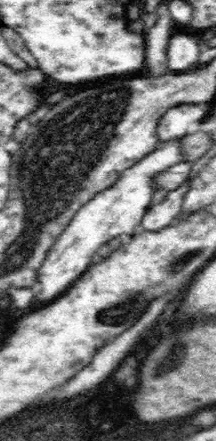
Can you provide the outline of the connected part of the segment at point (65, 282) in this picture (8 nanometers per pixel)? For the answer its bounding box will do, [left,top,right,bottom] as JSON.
[31,139,185,307]

